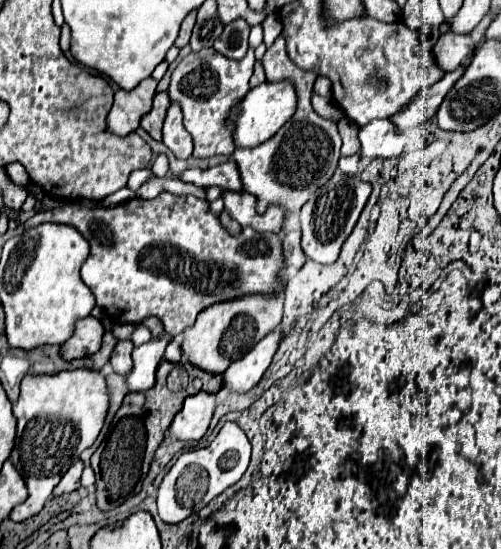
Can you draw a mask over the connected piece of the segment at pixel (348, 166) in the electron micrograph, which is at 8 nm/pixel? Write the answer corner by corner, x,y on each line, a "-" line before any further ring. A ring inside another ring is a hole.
358,153
351,157
340,157
338,169
340,169
342,173
346,173
346,175
359,175
358,159
360,159

